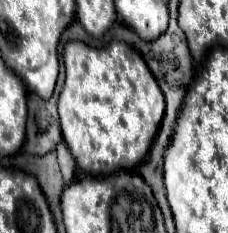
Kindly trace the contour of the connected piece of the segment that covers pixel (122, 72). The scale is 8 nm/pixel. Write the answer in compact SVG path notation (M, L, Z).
M78 40L64 48L66 82L58 98L62 138L80 170L108 176L142 162L164 118L164 94L138 50L122 40L98 50Z

